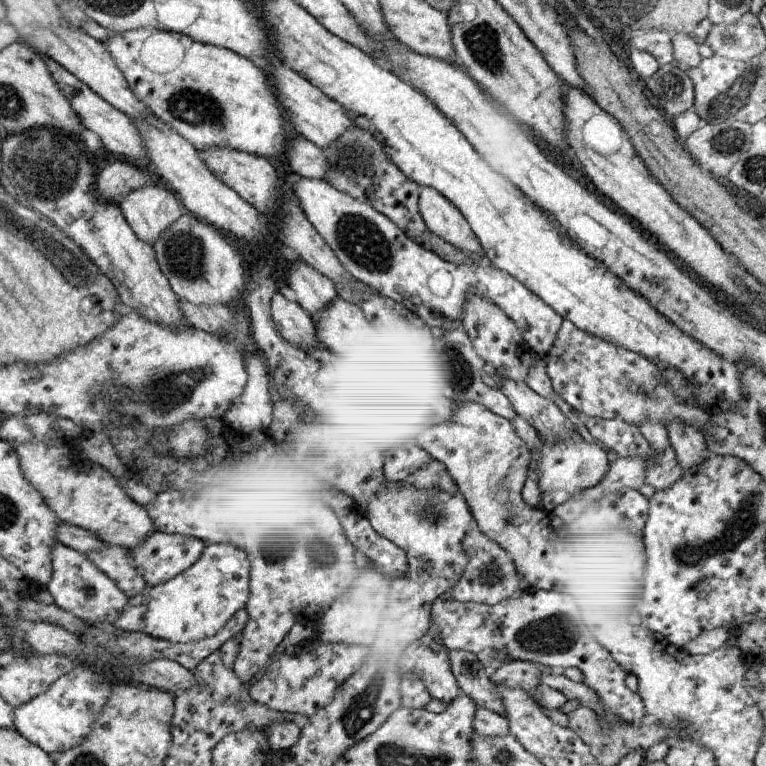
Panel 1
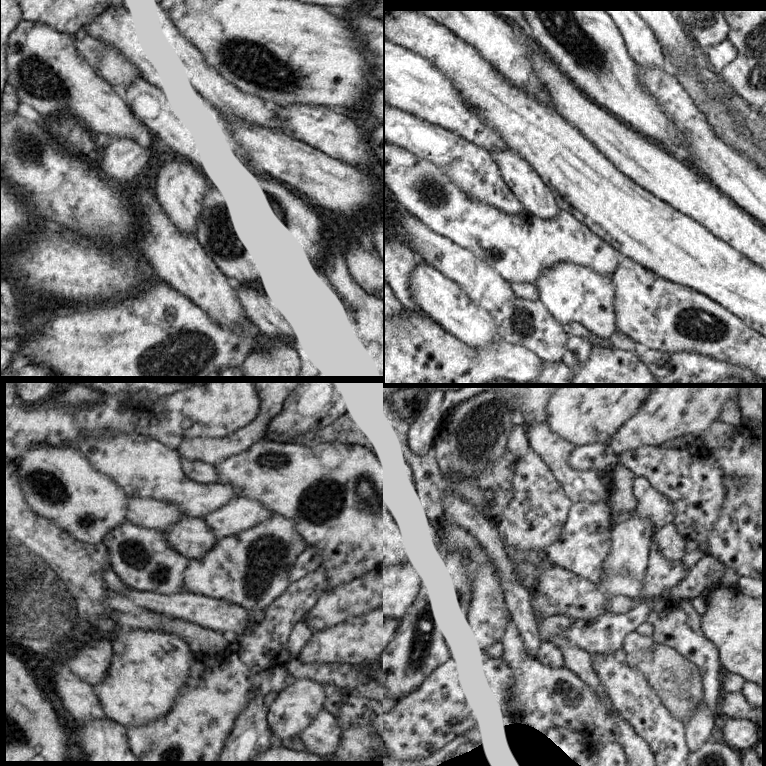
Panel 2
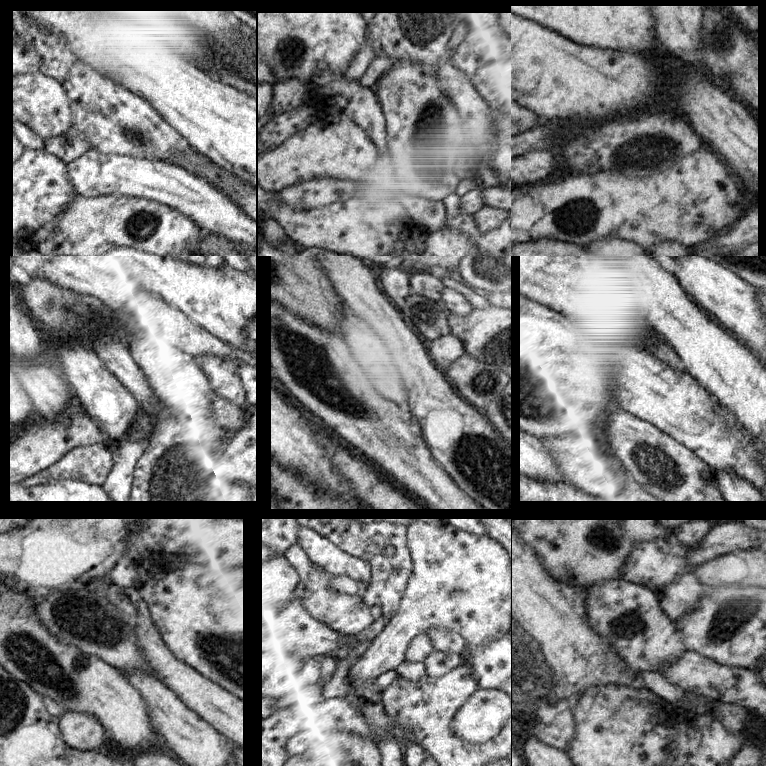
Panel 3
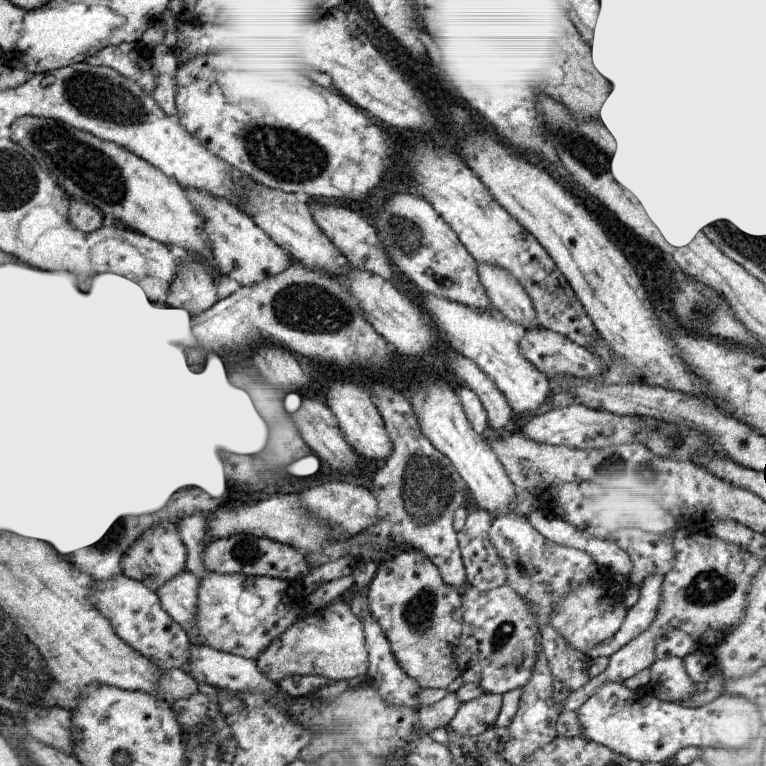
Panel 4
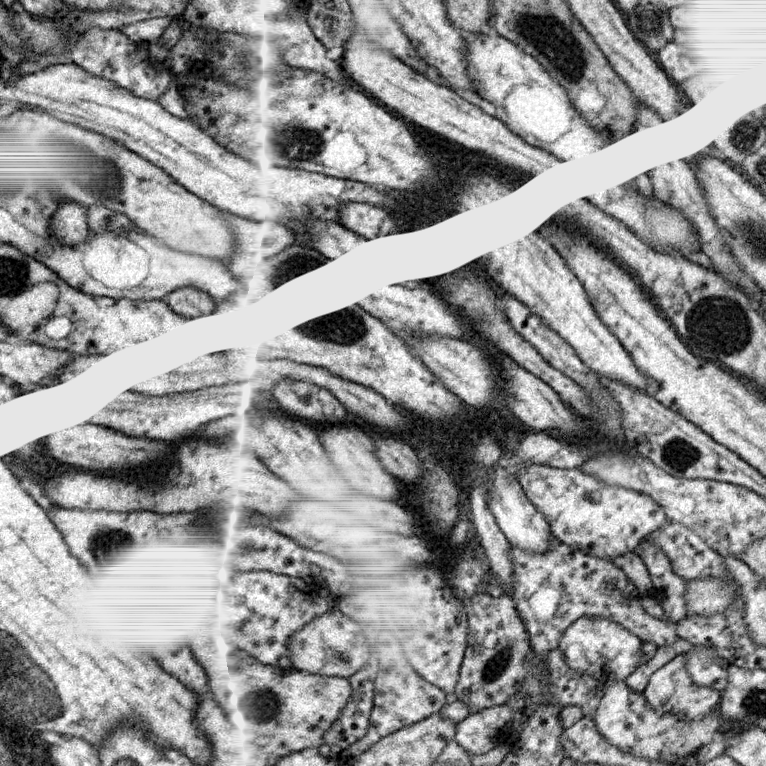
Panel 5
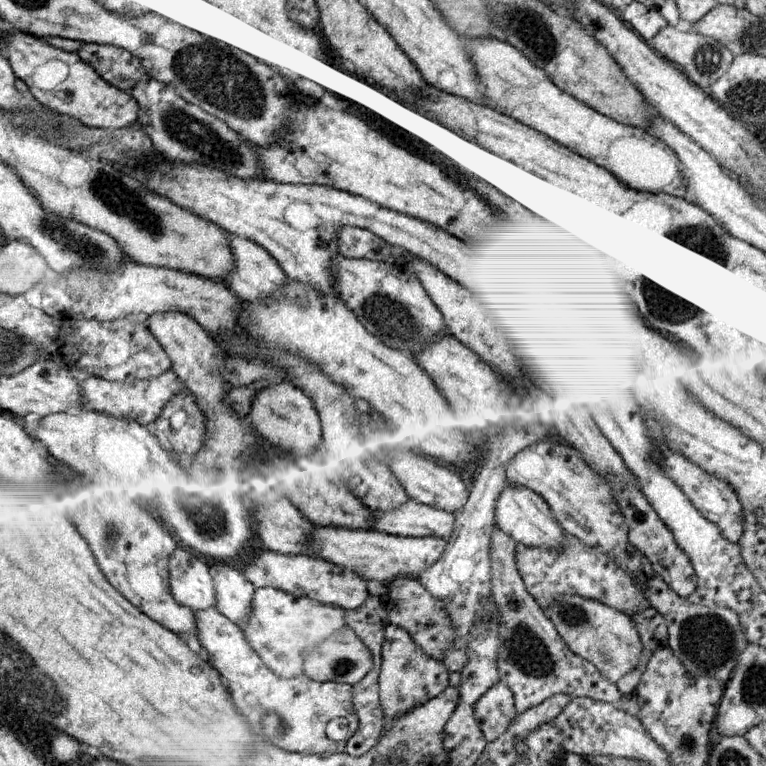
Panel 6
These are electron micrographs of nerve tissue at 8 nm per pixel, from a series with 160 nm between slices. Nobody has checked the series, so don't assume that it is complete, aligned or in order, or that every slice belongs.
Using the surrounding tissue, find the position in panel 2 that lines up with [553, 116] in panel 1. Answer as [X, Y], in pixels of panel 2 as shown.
[597, 58]

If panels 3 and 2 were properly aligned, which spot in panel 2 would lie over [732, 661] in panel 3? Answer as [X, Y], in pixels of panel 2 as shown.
[265, 606]

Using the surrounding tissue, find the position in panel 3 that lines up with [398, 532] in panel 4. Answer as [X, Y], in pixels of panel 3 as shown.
[403, 40]

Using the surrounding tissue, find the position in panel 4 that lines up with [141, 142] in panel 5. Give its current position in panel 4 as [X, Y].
[147, 145]

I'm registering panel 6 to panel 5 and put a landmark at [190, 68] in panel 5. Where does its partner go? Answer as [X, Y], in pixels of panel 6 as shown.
[145, 81]

